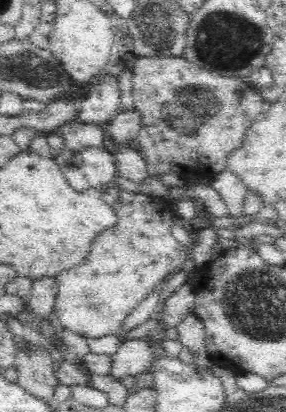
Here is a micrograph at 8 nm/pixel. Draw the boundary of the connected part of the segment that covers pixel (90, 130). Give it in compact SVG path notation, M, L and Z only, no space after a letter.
M74 119L60 125L55 131L60 130L60 137L64 139L65 148L82 150L87 148L103 148L106 146L106 133L100 124L86 123Z

